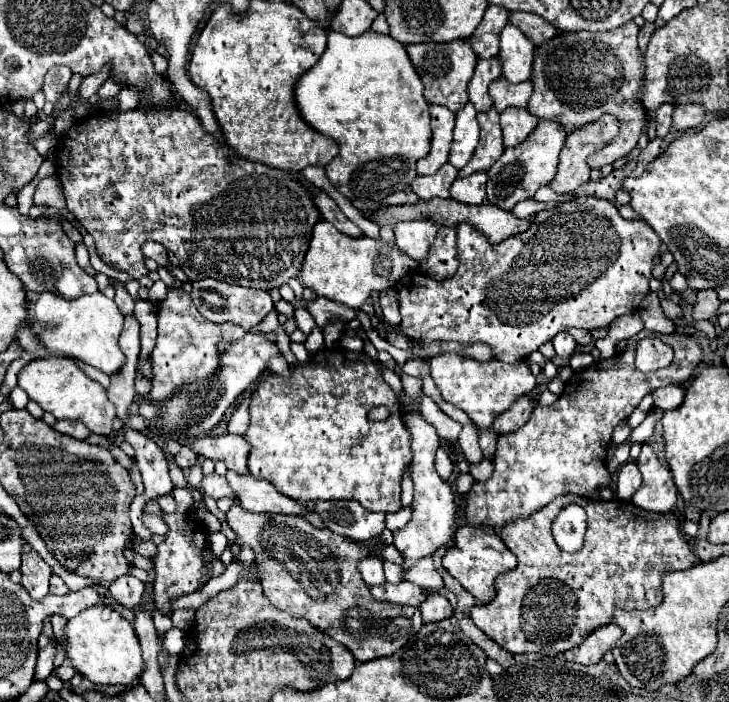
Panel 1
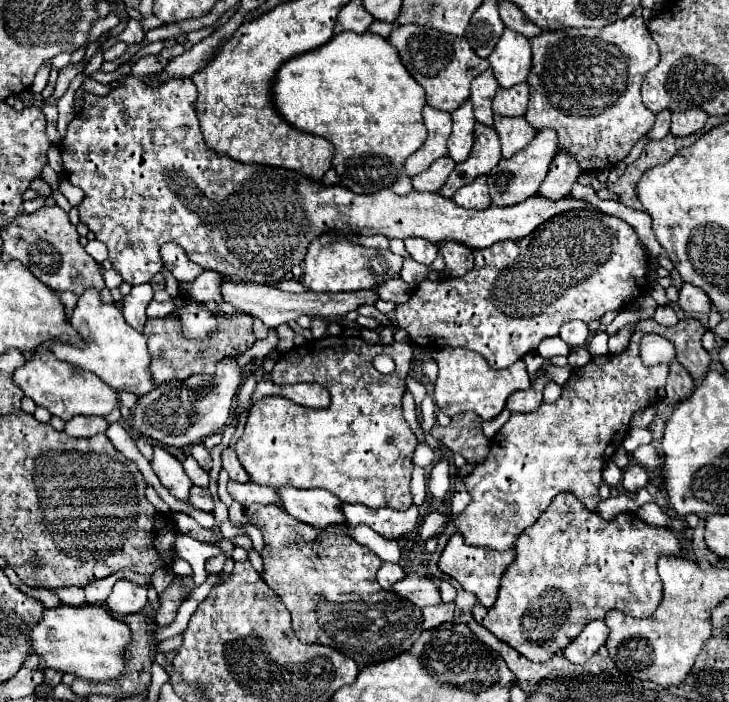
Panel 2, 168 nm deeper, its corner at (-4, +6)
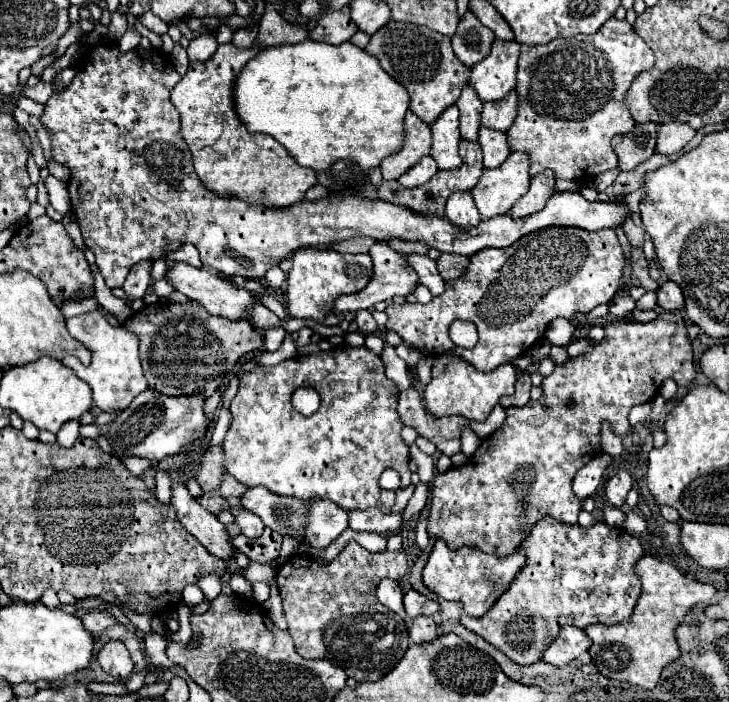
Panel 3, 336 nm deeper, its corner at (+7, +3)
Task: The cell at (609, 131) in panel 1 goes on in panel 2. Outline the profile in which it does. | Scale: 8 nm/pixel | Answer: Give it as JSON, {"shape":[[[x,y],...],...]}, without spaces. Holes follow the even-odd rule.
{"shape":[[[558,153],[550,165],[550,171],[548,171],[544,183],[538,189],[538,195],[552,199],[552,201],[566,197],[580,173],[582,171],[578,167],[578,161],[574,161],[574,157],[570,157],[570,153]]]}

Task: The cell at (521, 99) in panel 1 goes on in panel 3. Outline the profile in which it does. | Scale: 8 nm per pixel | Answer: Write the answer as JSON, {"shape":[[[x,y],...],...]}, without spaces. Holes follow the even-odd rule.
{"shape":[[[511,90],[503,100],[485,102],[483,112],[481,112],[481,124],[487,128],[507,132],[515,116],[517,116],[517,94],[515,90]]]}

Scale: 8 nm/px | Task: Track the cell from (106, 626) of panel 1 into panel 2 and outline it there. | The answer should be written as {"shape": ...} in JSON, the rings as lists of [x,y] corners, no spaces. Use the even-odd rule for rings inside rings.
{"shape":[[[58,605],[58,607],[52,607],[52,609],[44,609],[44,613],[42,613],[42,619],[34,625],[34,627],[28,627],[28,639],[30,639],[30,645],[32,645],[32,649],[30,649],[30,655],[38,655],[38,667],[36,669],[56,669],[56,671],[62,671],[62,673],[72,673],[72,675],[76,675],[76,677],[82,677],[82,679],[88,679],[88,681],[110,681],[110,679],[114,679],[114,677],[118,677],[120,673],[124,673],[124,661],[126,661],[126,649],[128,649],[128,643],[130,643],[130,637],[132,637],[132,633],[130,633],[130,629],[128,629],[128,625],[126,623],[122,623],[122,621],[118,621],[118,619],[114,619],[102,605],[82,605],[82,607],[70,607],[70,605]]]}

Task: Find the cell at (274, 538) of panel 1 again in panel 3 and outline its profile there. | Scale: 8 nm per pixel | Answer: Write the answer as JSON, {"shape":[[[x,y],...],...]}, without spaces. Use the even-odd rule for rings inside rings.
{"shape":[[[353,540],[329,564],[319,564],[309,556],[291,556],[285,564],[277,568],[275,582],[283,598],[283,612],[289,624],[287,632],[295,642],[297,654],[309,660],[327,658],[337,666],[341,666],[347,672],[347,676],[351,676],[357,682],[379,680],[381,676],[391,672],[409,646],[409,632],[405,620],[399,618],[395,612],[391,612],[389,608],[385,608],[377,600],[373,588],[377,588],[377,580],[381,578],[400,581],[407,572],[408,563],[403,550],[395,550],[395,552],[385,550],[375,554],[361,548]]]}

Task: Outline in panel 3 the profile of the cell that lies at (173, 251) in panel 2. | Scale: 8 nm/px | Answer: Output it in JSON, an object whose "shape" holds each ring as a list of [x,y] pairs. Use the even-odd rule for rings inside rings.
{"shape":[[[183,244],[179,250],[169,252],[165,256],[165,262],[167,262],[167,268],[173,268],[173,264],[177,264],[177,262],[187,262],[191,266],[201,268],[201,260],[199,260],[197,248],[193,248],[193,244]]]}

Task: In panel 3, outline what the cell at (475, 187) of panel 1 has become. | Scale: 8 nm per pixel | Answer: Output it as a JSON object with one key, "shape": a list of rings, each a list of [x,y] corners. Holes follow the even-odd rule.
{"shape":[[[469,190],[455,192],[449,196],[445,206],[445,216],[459,228],[473,228],[481,222],[479,210],[473,202],[473,194]]]}

